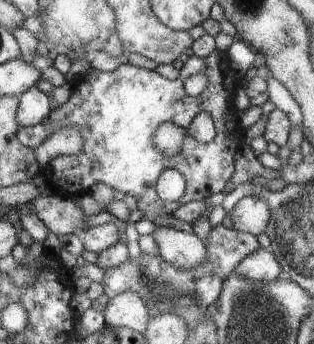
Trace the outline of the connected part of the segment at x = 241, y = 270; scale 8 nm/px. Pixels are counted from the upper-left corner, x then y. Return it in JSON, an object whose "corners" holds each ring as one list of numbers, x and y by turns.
{"corners":[[263,248,246,255,237,265,235,272,247,279,272,282,282,275,282,267,276,257]]}

